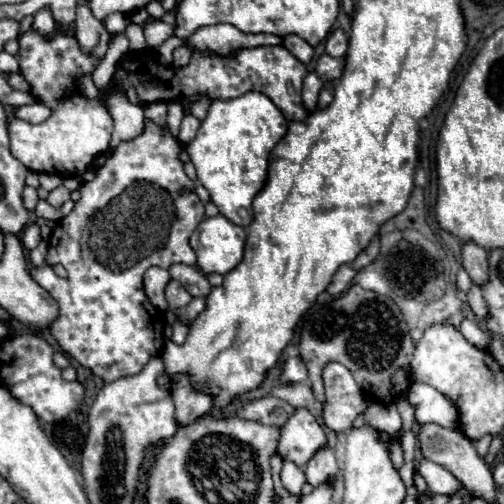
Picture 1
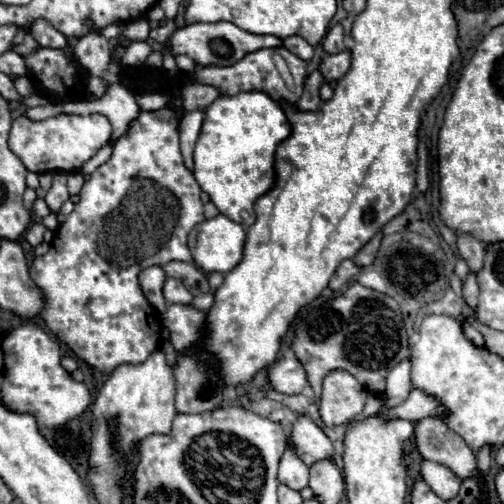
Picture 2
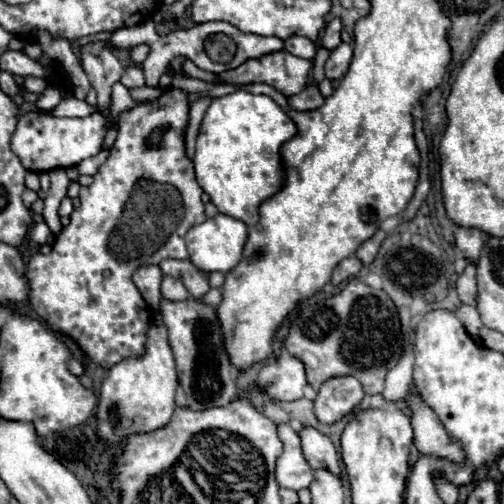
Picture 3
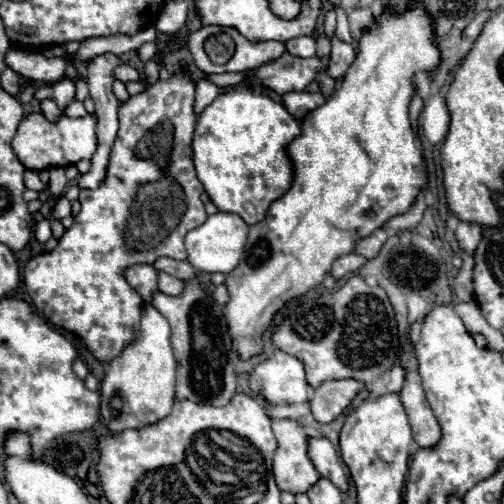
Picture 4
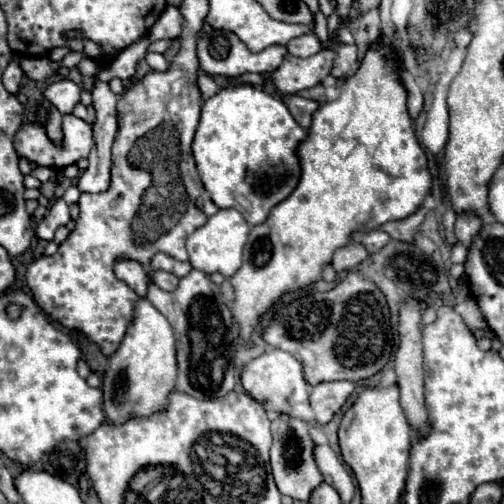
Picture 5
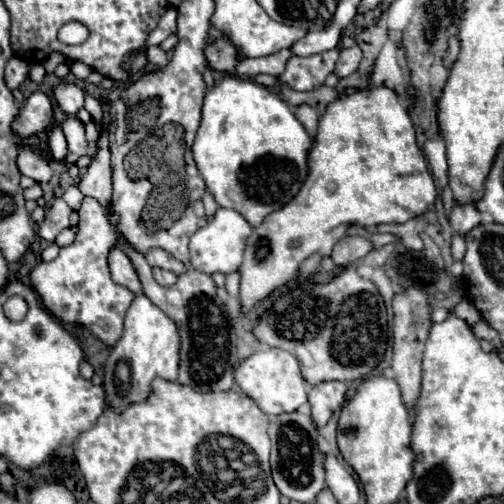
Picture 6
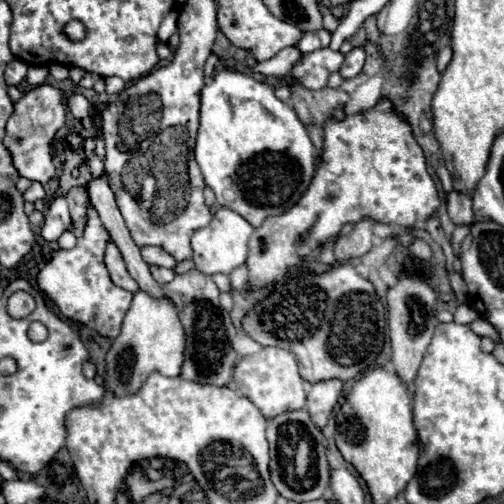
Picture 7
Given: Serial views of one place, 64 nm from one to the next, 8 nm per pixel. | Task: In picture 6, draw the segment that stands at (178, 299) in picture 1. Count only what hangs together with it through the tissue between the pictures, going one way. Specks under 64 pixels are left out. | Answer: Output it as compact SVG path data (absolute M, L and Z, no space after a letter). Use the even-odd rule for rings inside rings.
M152 268L154 272L154 280L162 286L170 286L176 282L176 274L174 272L168 272L168 270L162 270L162 268Z

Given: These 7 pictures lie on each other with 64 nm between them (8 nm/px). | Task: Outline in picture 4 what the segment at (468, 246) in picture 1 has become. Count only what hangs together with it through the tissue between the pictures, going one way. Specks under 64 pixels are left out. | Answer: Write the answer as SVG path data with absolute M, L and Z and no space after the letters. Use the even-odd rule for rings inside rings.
M458 222L458 228L456 228L456 238L458 238L458 244L464 252L474 252L480 238L482 238L482 226L480 224L474 224L474 222Z

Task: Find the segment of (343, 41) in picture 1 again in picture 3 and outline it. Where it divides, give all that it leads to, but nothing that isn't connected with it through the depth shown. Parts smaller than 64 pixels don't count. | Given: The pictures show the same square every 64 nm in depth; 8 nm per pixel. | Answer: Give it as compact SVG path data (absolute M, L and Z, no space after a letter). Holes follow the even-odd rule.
M332 18L326 28L324 28L324 36L322 36L322 46L328 48L328 50L334 50L342 40L340 40L340 28L342 28L342 22L340 18Z

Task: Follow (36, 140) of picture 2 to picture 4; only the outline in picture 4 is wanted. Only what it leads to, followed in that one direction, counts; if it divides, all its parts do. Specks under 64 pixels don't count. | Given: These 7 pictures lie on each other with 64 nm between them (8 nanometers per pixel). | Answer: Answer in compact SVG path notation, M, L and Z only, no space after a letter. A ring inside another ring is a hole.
M32 113L25 116L18 126L18 132L12 140L12 148L18 160L30 170L44 170L54 166L72 166L78 160L90 160L96 152L96 116L71 118L61 116L58 122L48 122L41 113Z

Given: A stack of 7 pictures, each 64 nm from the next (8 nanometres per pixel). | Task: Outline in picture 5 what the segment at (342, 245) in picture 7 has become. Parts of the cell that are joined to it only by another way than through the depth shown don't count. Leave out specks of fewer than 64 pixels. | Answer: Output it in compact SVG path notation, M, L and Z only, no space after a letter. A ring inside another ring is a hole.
M348 242L344 248L338 248L334 252L334 258L332 258L332 266L336 272L348 272L352 268L356 268L362 260L366 260L368 252L362 244L358 242Z

